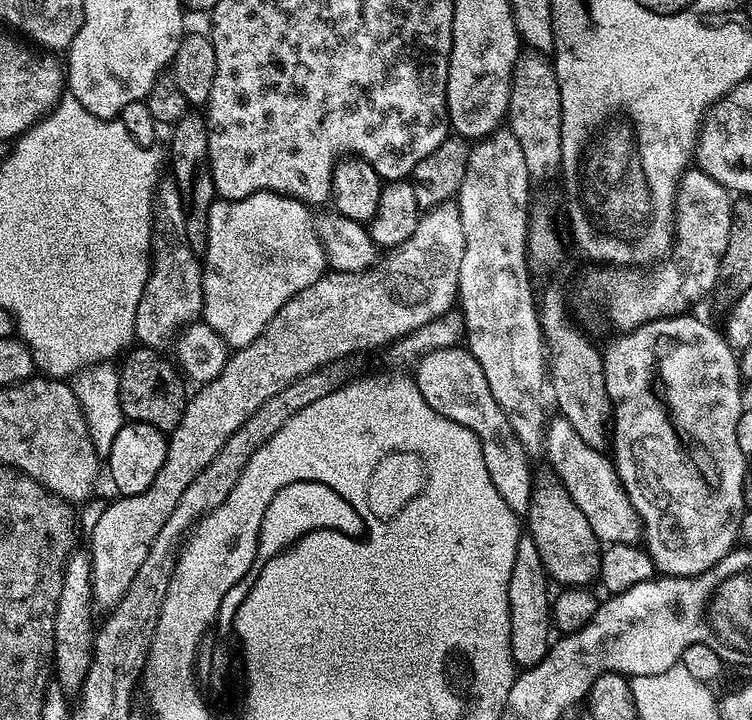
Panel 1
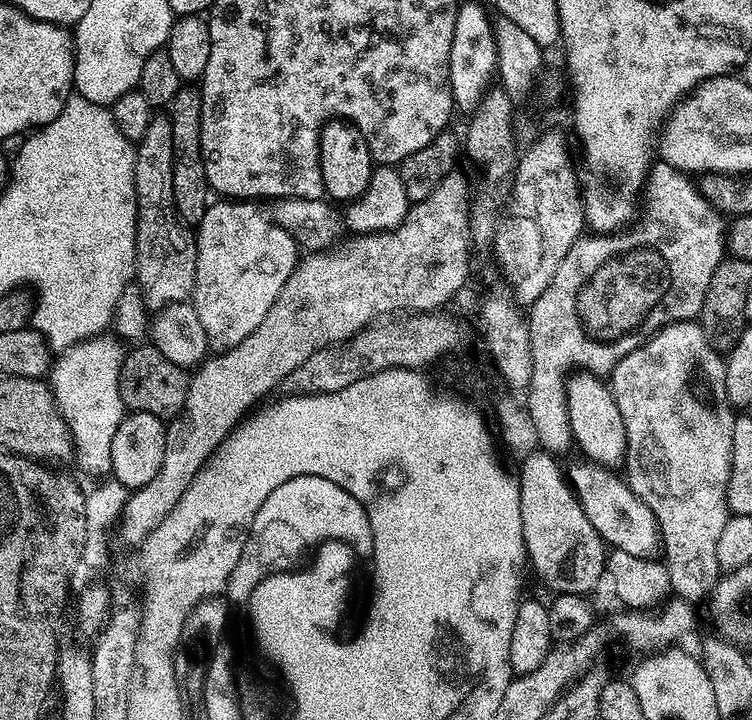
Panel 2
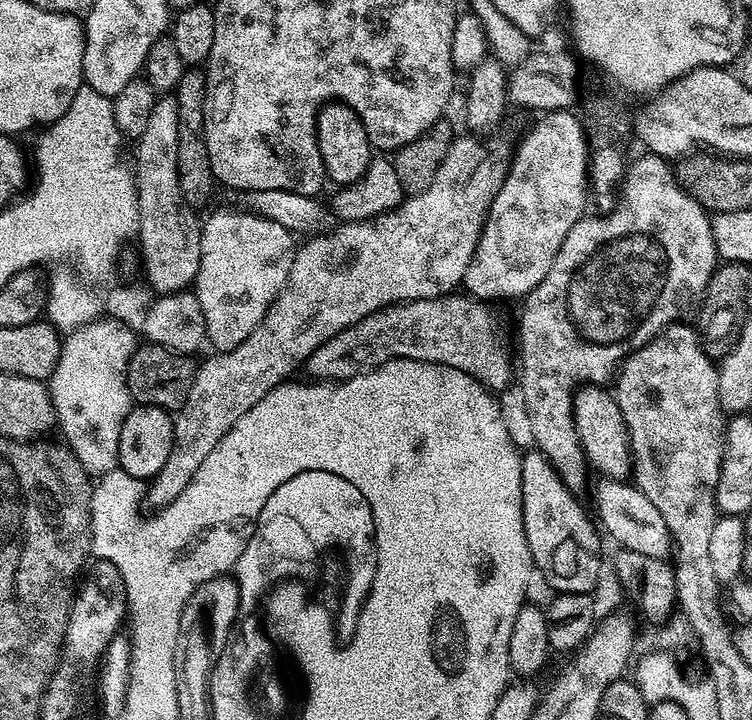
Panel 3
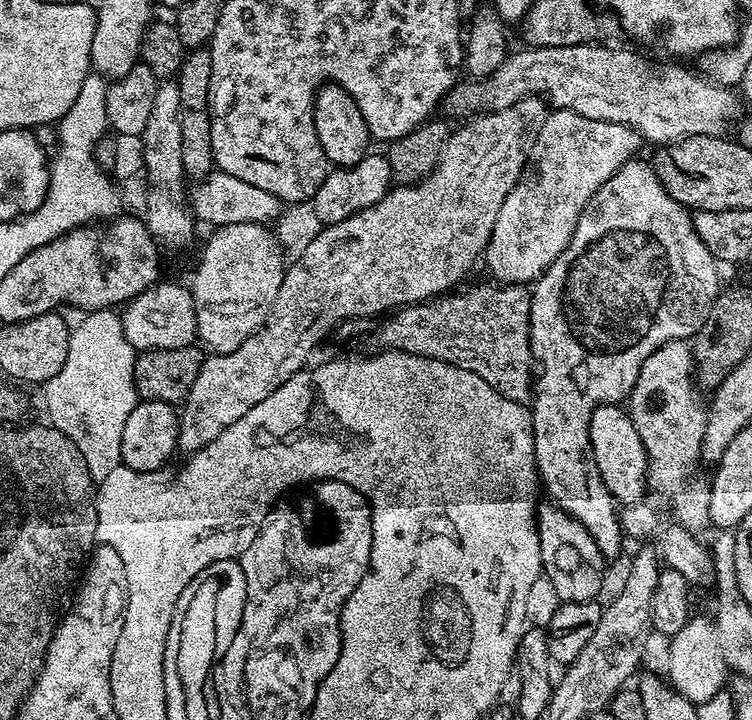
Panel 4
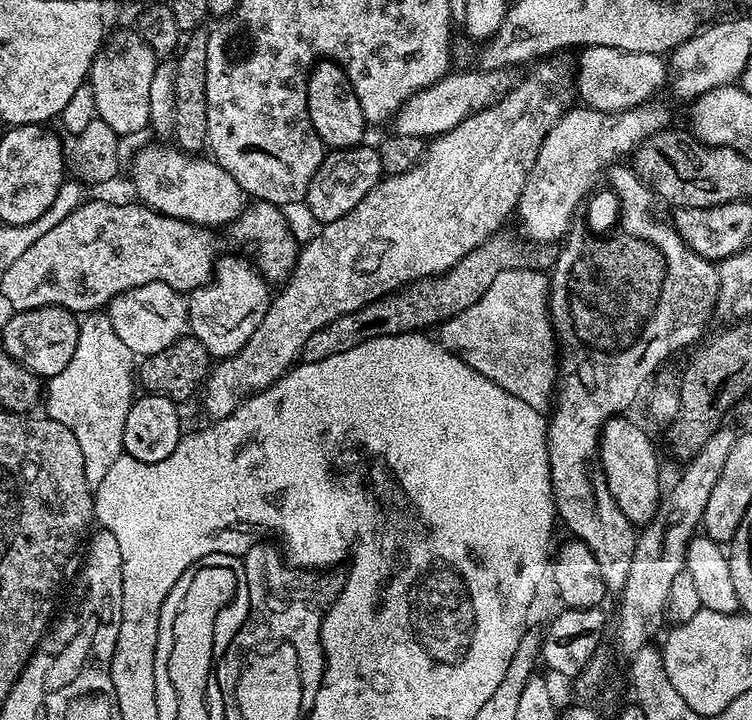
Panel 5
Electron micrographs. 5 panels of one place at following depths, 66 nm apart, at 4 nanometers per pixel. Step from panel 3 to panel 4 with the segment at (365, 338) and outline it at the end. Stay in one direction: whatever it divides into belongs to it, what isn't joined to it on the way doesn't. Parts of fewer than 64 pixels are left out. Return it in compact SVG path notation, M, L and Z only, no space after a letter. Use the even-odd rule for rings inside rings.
M506 284L503 286L492 286L496 288L472 288L469 292L464 292L461 296L452 296L456 294L448 294L443 298L435 299L433 302L421 302L419 304L409 304L399 310L393 311L387 317L388 320L380 328L380 345L384 350L391 349L394 352L409 352L410 354L418 354L426 358L434 358L439 360L441 364L449 364L455 368L462 370L470 370L470 374L478 374L478 378L482 378L482 382L486 382L490 386L494 386L494 390L498 390L498 394L502 394L506 398L510 398L514 402L527 405L534 395L534 364L531 359L523 356L529 355L528 348L528 319L530 318L530 306L532 305L532 297L527 287L519 284Z

